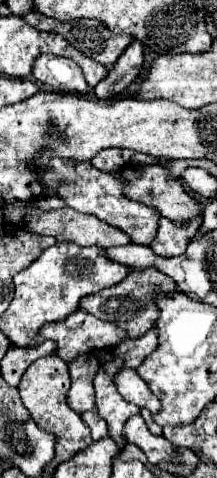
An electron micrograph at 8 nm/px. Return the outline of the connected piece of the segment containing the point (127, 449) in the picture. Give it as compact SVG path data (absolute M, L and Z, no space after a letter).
M127 443L127 445L123 447L123 451L119 453L119 459L121 459L121 461L133 461L133 459L141 459L141 461L145 461L143 451L141 451L137 445L131 445L131 443Z

